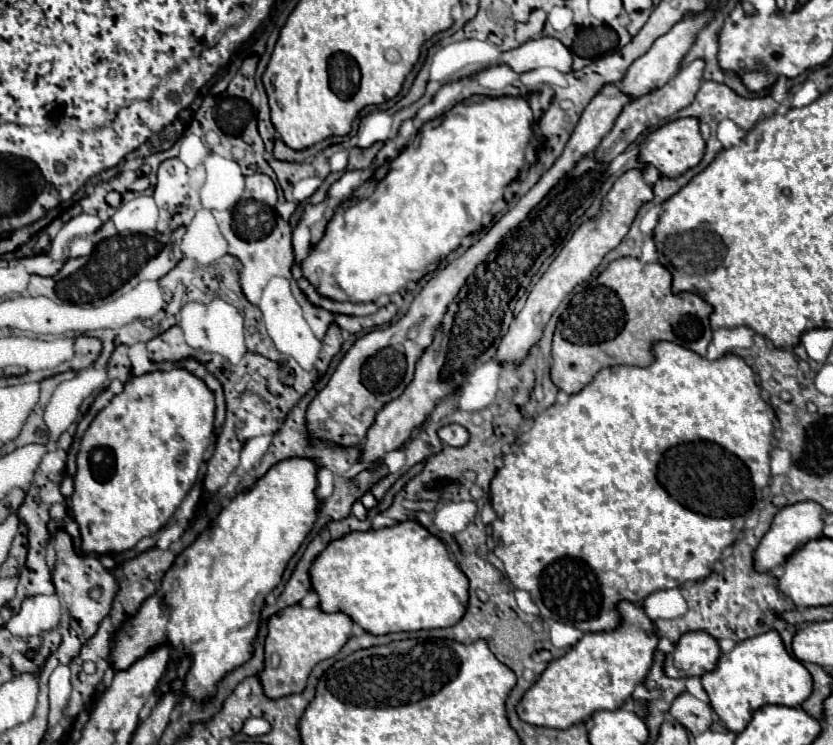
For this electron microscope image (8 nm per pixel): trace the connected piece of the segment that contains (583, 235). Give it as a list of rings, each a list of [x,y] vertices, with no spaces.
[[[638,169],[626,171],[622,177],[616,179],[614,187],[608,191],[608,195],[602,201],[600,213],[594,219],[582,223],[574,231],[572,239],[564,245],[564,249],[560,251],[560,255],[552,261],[552,265],[546,269],[546,273],[534,285],[534,289],[530,291],[530,295],[528,295],[522,311],[514,317],[508,333],[502,337],[502,341],[500,341],[498,349],[496,349],[494,361],[518,365],[518,363],[522,363],[528,357],[530,349],[540,341],[546,323],[550,321],[552,313],[558,309],[558,305],[562,303],[562,299],[571,293],[576,285],[588,281],[592,277],[598,265],[602,263],[604,255],[608,251],[612,251],[614,247],[618,247],[620,241],[626,237],[626,233],[628,233],[634,217],[638,215],[638,209],[644,203],[652,201],[652,197],[654,197],[652,195],[652,189],[644,183],[642,173]]]

